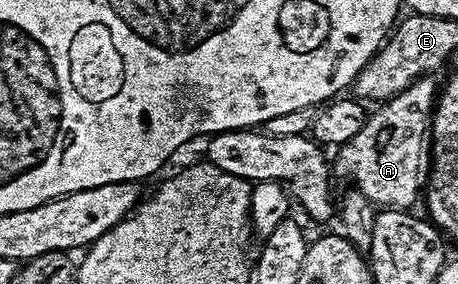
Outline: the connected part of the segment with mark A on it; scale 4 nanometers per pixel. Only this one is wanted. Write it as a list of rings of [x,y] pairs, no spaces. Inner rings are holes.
[[[431,75],[418,76],[369,115],[364,128],[338,148],[340,164],[352,175],[351,183],[373,205],[411,209],[426,188],[432,154],[432,113],[438,84]]]

